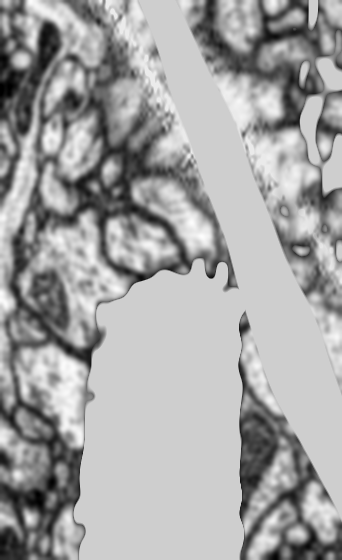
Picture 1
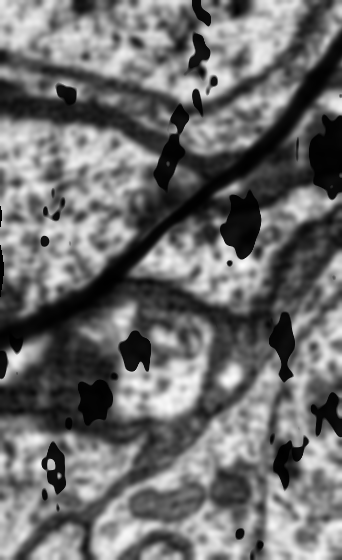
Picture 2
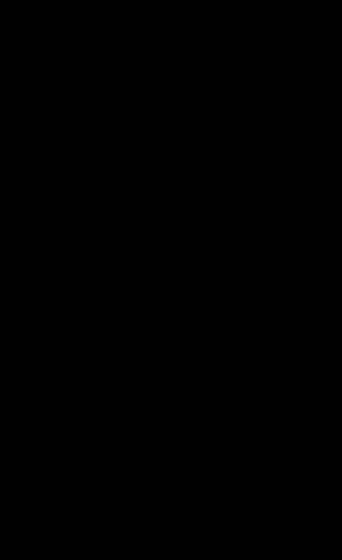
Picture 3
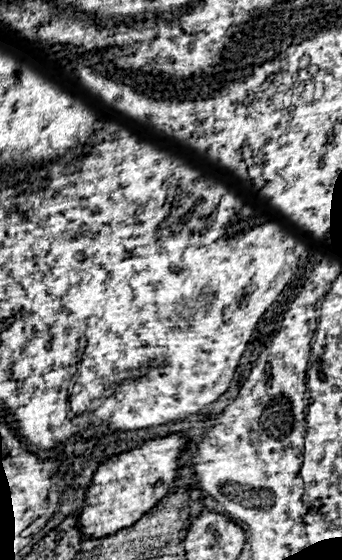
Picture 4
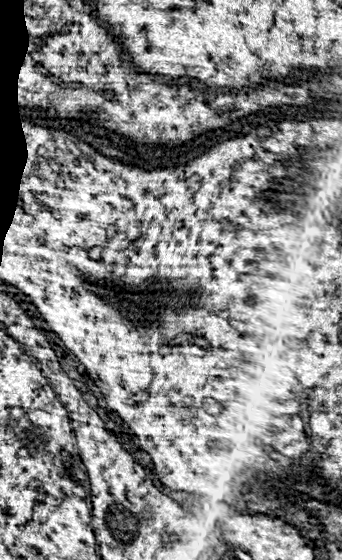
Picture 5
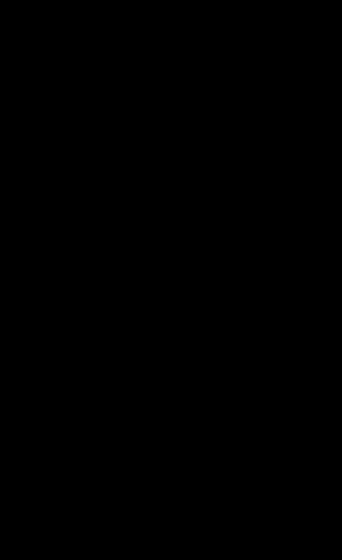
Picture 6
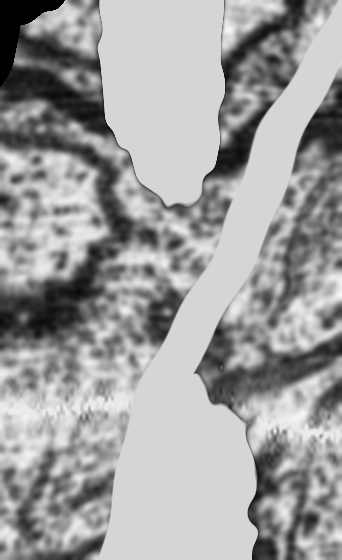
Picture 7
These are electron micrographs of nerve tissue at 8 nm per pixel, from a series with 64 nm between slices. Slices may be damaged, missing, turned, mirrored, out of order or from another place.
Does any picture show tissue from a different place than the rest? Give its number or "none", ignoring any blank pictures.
1

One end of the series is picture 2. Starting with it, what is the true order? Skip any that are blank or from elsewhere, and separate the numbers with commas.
2, 5, 4, 7

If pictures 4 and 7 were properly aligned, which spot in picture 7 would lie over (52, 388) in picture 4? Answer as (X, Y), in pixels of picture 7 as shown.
(8, 496)

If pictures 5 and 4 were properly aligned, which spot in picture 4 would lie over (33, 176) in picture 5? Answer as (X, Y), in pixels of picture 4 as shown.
(319, 97)

